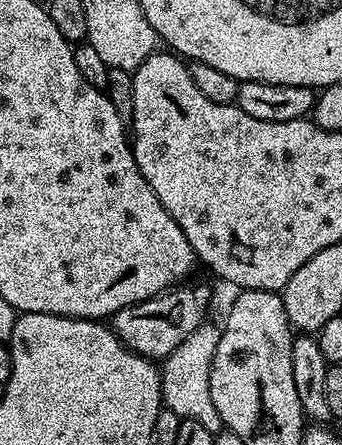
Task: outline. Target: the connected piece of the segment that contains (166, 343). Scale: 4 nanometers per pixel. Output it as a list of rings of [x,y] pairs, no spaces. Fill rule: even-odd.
[[[197,282],[194,286],[181,284],[176,288],[170,288],[163,294],[156,294],[153,298],[148,298],[145,302],[136,302],[133,306],[123,308],[111,316],[111,329],[123,345],[129,350],[134,350],[139,356],[150,360],[163,360],[195,328],[199,328],[201,323],[206,321],[209,310],[209,290],[203,283]]]

